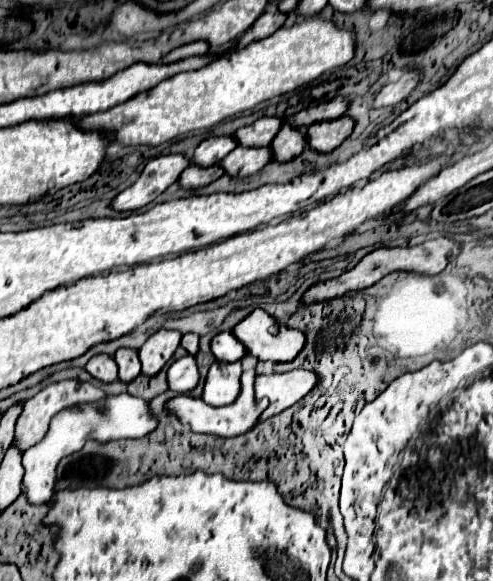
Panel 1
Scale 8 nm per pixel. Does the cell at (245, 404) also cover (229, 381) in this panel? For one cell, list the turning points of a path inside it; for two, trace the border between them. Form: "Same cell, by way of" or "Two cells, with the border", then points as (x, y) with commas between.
Two cells, with the border (202, 399), (212, 407), (223, 407), (233, 404), (241, 391), (240, 379), (244, 369)

